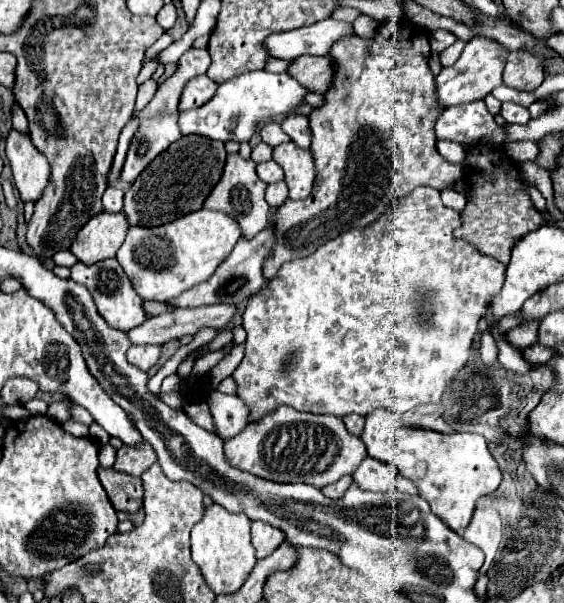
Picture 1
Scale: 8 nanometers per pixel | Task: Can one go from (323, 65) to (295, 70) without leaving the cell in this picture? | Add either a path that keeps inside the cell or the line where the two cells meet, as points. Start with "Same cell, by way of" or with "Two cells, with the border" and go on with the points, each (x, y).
Same cell, by way of (309, 71)

